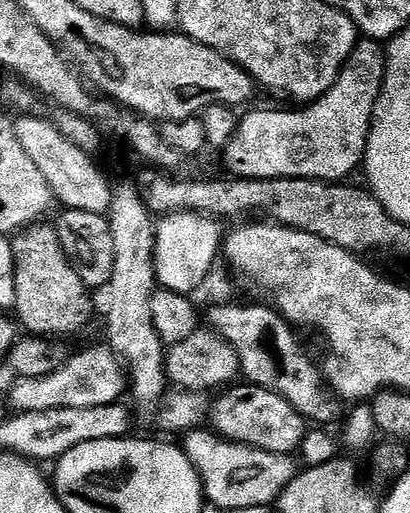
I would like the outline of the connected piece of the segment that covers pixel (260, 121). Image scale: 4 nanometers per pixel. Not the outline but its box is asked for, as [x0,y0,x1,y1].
[224,38,386,183]

